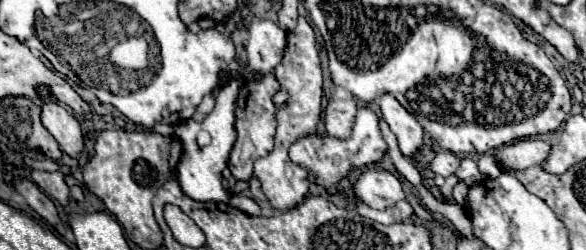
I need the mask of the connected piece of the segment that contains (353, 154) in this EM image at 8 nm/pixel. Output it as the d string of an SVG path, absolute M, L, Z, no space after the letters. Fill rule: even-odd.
M360 106L356 120L354 120L352 136L348 140L338 140L338 138L332 138L328 134L318 134L318 132L306 134L290 146L290 160L298 164L300 168L308 170L312 174L312 180L318 186L322 186L328 194L338 194L340 180L346 178L348 172L352 172L354 168L380 164L386 152L388 152L388 146L378 130L376 112L370 106Z

